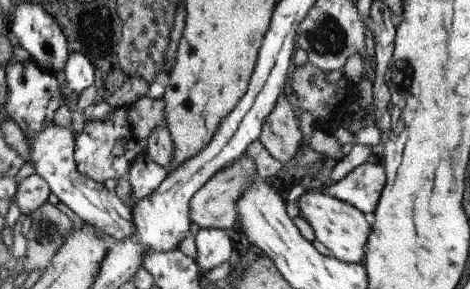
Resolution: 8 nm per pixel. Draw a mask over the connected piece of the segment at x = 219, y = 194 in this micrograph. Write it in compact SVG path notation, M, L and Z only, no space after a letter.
M240 155L225 165L216 174L213 174L207 182L191 196L188 214L191 222L199 228L219 228L231 231L235 228L236 218L236 199L244 191L246 186L250 186L256 179L254 161L247 155Z

